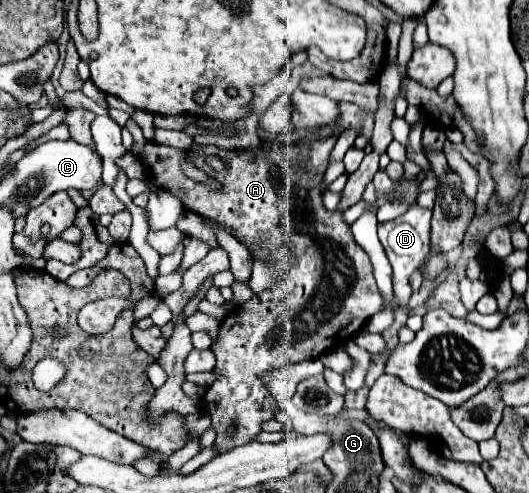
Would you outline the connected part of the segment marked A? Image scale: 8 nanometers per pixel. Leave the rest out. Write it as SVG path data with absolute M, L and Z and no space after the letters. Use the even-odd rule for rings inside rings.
M331 137L313 145L303 143L303 147L299 143L299 149L263 141L257 151L227 153L215 149L205 155L201 155L201 151L191 153L189 157L195 167L223 185L219 193L189 181L179 171L179 159L185 157L183 151L163 145L149 145L149 149L145 145L141 151L143 167L163 191L175 195L197 215L233 227L239 241L243 241L253 255L267 257L269 249L279 245L279 239L283 237L291 241L297 253L297 265L289 271L285 281L271 291L251 297L241 307L237 305L233 313L221 321L219 339L211 347L217 357L217 381L203 397L211 415L211 427L217 429L215 445L219 447L219 453L227 451L229 445L253 441L253 437L261 433L261 423L273 419L277 413L279 405L263 387L259 379L261 373L315 359L329 349L343 345L383 307L383 297L377 291L367 253L355 243L351 227L341 219L341 213L329 213L321 203L325 191L321 181L335 141L337 139ZM207 157L225 161L227 171L221 173L209 167L205 161ZM231 423L237 427L233 435L229 435Z

